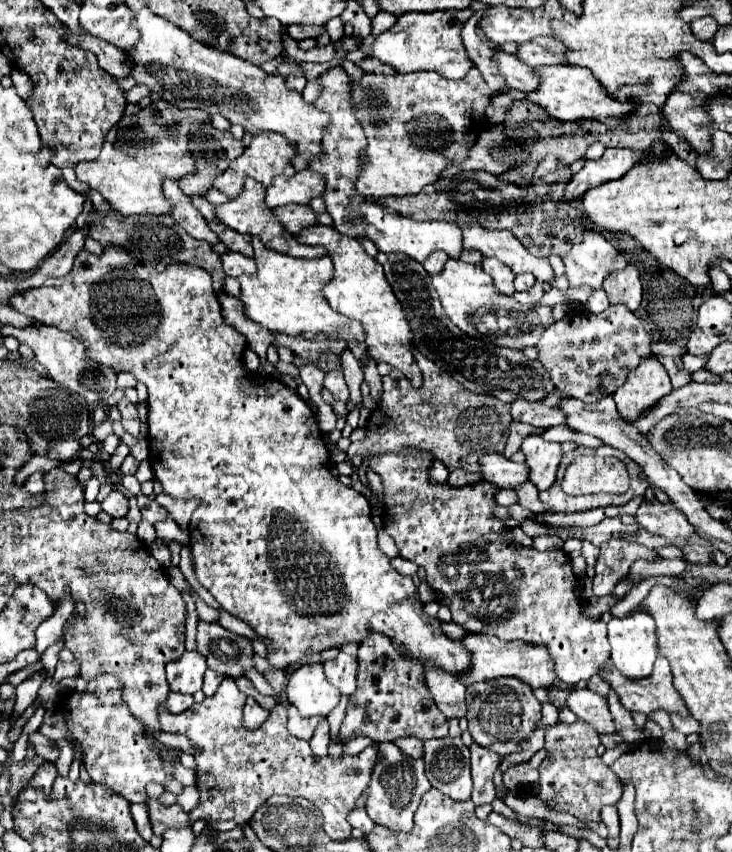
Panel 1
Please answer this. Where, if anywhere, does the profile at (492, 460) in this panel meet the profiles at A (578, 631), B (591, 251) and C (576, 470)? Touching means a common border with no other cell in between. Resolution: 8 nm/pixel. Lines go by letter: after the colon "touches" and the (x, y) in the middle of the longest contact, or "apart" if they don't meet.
A: touches (490, 482)
B: apart
C: apart

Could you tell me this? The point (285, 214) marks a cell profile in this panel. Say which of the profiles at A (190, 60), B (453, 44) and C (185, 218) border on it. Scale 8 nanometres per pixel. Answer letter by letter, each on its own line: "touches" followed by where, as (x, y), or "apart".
A: apart
B: apart
C: apart

